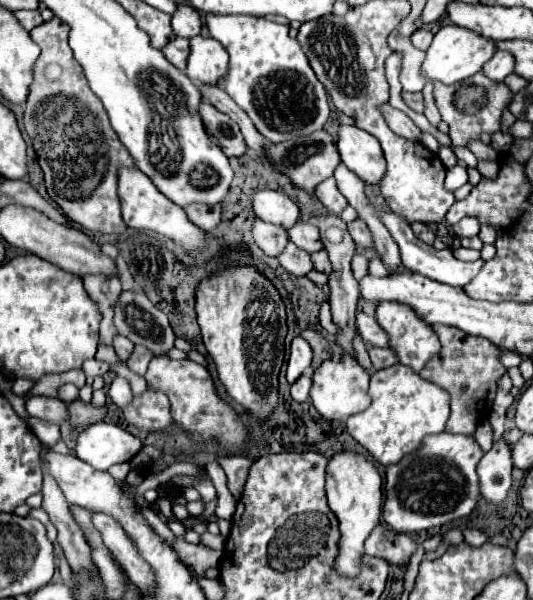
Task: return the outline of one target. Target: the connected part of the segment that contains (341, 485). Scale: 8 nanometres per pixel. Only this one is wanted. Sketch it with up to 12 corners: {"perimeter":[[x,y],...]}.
{"perimeter":[[353,451],[327,465],[335,573],[357,577],[381,523],[383,479]]}

